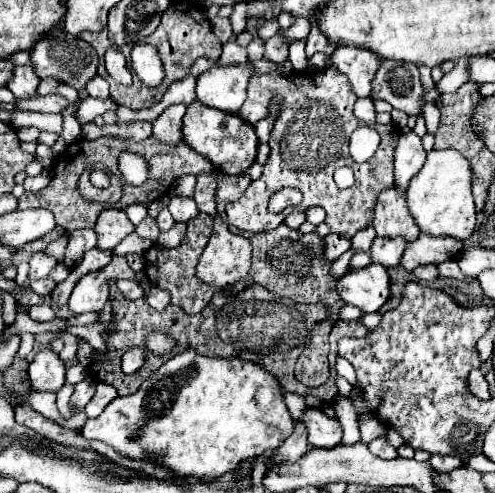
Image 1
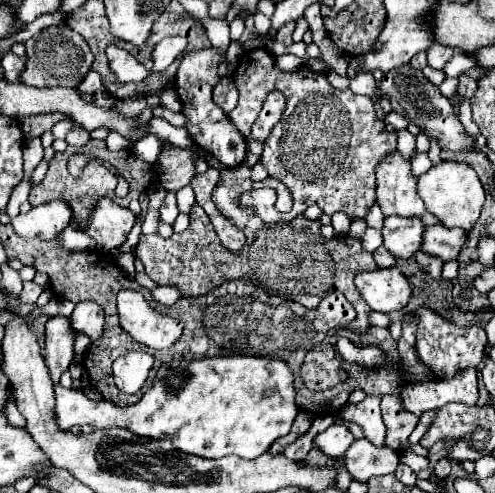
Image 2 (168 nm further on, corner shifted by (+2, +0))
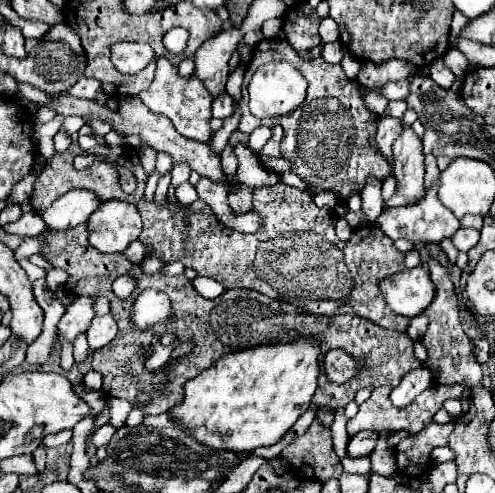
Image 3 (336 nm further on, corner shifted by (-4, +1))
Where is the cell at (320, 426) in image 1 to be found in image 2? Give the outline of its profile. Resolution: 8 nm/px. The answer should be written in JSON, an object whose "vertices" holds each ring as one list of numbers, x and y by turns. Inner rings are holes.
{"vertices":[[333,424,329,426,327,430,319,432,315,438,313,438,313,444,327,456,331,458,337,458,337,456,343,456,345,450,351,446,353,442,353,434,347,430,347,426,343,424]]}

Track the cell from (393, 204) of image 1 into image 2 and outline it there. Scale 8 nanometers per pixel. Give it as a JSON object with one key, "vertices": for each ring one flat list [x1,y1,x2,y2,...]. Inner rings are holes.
{"vertices":[[397,152,393,156,385,158,379,164,379,168,377,168,377,190,375,190,375,194,377,194,377,204,383,210,383,216,385,218,397,214,397,216,419,216,421,222,427,224,427,226,439,222,433,214,429,214,425,210,423,200,415,192,415,178,411,176,411,164,405,164,405,160,401,160,401,156,397,156]]}

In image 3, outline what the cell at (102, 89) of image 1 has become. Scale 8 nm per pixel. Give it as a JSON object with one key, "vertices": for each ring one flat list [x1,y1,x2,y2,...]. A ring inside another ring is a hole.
{"vertices":[[81,77,73,87,67,89,69,95,81,97,81,99,95,99,95,95,101,91,101,83,97,79,89,79,89,77]]}

